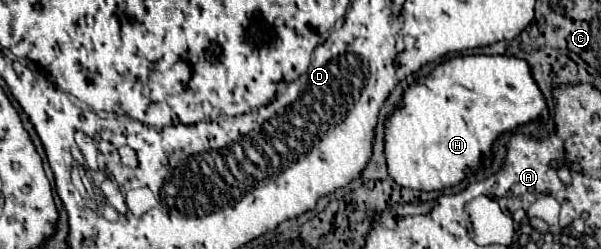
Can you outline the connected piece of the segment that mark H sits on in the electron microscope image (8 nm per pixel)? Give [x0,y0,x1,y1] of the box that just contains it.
[385,55,547,191]

